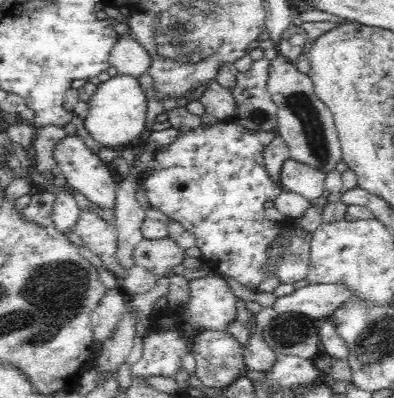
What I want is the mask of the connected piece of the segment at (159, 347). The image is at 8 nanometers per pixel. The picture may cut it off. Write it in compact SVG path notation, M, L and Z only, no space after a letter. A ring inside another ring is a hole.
M222 275L199 277L188 281L189 300L179 311L165 308L155 312L155 322L150 322L151 332L142 340L143 356L137 364L131 366L131 378L149 376L167 376L173 378L181 370L181 360L187 354L193 354L195 336L203 330L228 330L235 321L235 305L238 298L231 291Z

